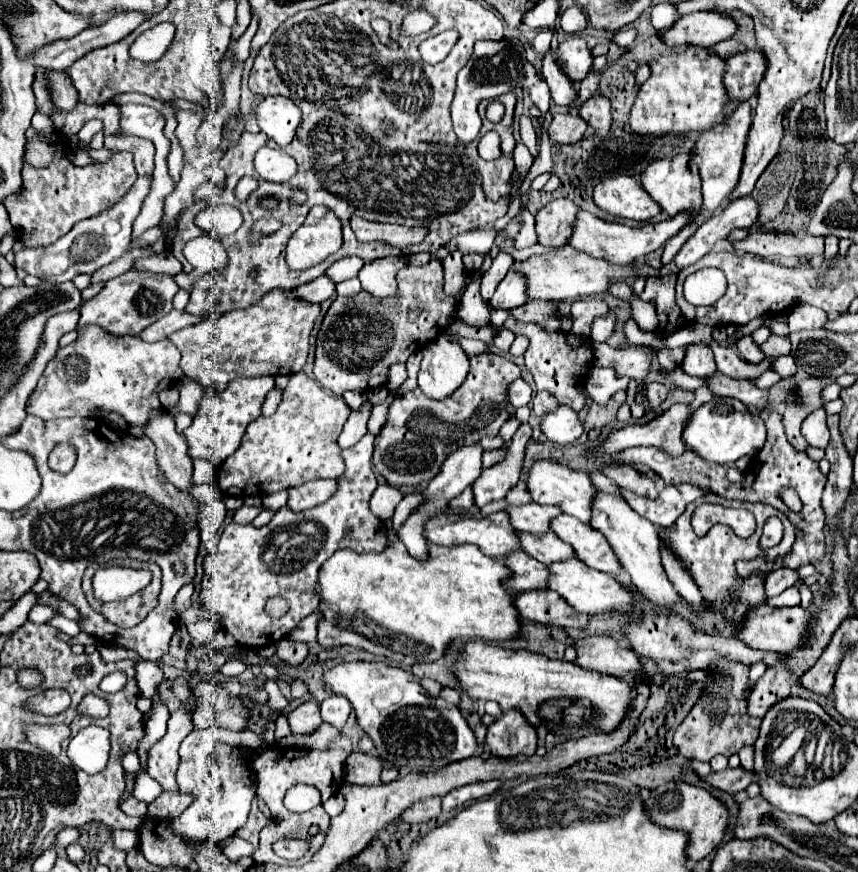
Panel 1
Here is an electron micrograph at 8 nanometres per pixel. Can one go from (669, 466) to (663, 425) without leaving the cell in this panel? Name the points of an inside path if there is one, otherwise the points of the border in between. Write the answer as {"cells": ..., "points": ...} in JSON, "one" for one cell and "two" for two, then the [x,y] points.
{"cells":"two","points":[[615,455],[615,453],[631,447],[656,447],[664,449],[672,456],[678,457],[688,448]]}

